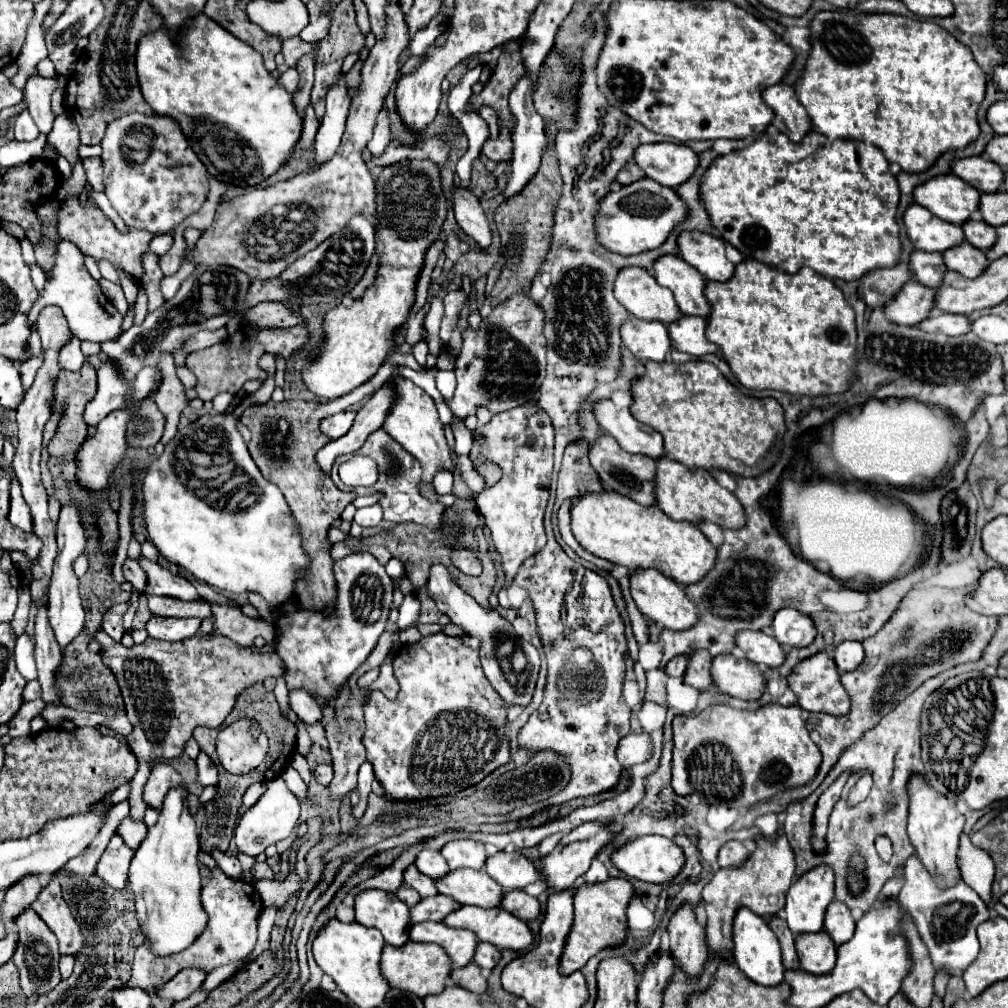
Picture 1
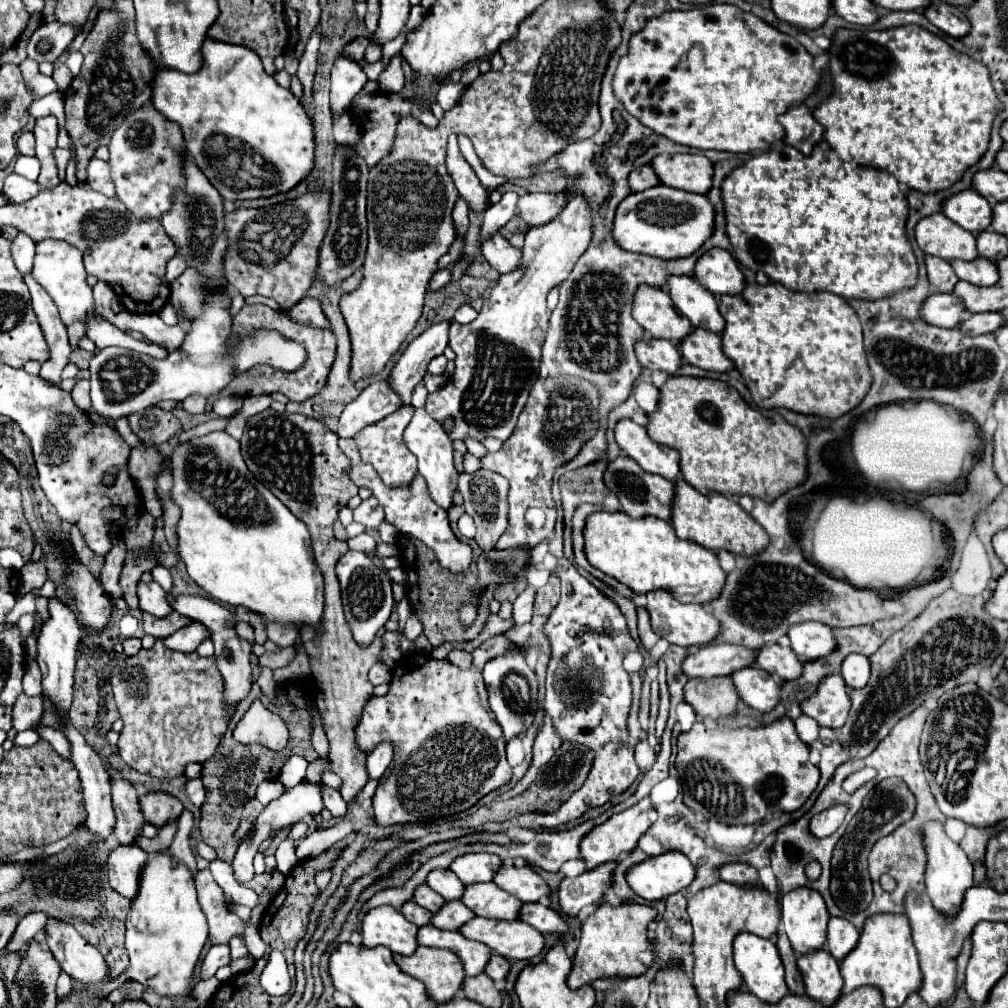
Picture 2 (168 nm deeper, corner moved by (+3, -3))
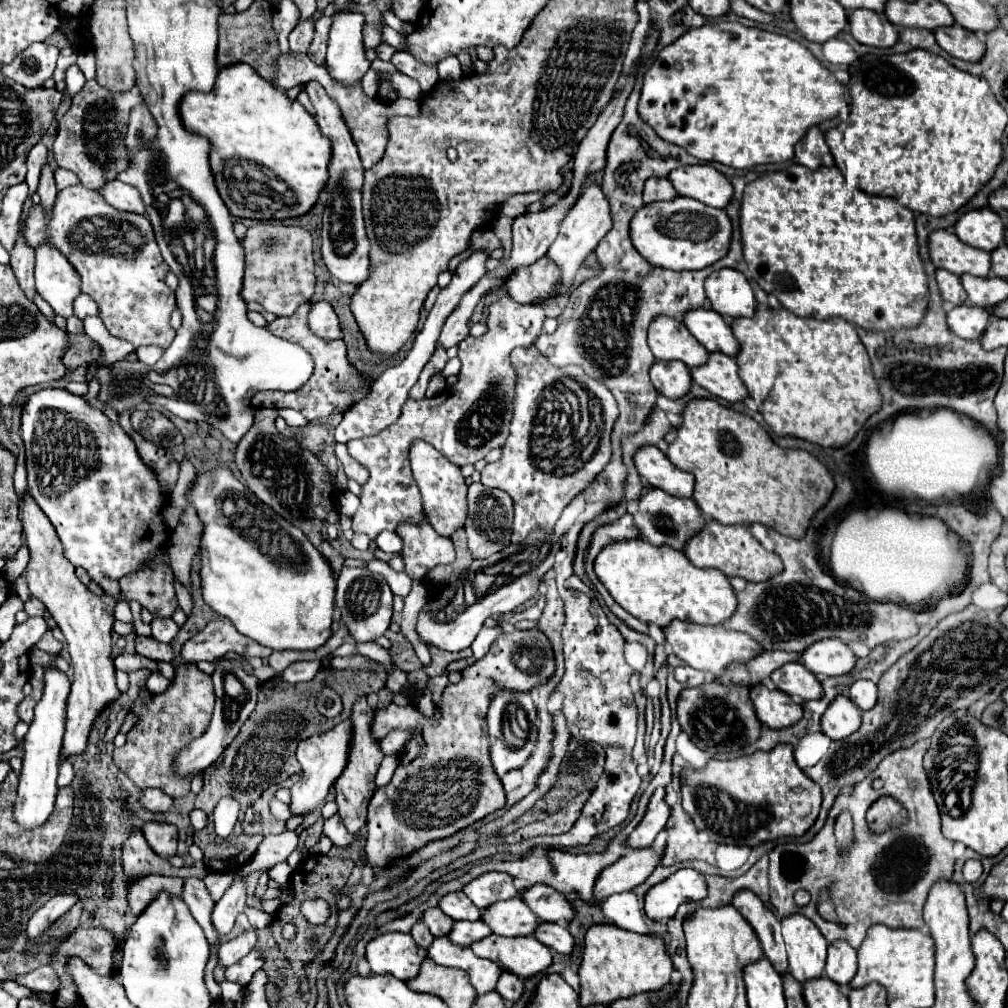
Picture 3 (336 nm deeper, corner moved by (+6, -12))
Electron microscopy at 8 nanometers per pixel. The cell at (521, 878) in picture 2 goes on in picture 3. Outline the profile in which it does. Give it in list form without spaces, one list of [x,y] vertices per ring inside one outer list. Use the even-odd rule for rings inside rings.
[[[536,884],[524,892],[520,892],[520,898],[530,906],[530,910],[542,920],[542,922],[562,922],[568,924],[576,916],[572,904],[564,894],[550,886]]]

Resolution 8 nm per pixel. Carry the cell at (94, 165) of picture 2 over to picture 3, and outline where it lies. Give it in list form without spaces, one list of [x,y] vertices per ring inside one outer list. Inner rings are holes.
[[[112,180],[110,184],[106,184],[106,188],[102,188],[102,196],[116,210],[144,214],[144,204],[142,204],[140,192],[130,184],[124,184],[120,180]]]

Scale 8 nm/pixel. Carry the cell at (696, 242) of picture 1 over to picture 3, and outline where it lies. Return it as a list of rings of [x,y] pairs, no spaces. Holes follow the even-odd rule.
[[[722,268],[706,280],[706,296],[712,310],[728,318],[752,318],[756,298],[746,276],[732,268]]]

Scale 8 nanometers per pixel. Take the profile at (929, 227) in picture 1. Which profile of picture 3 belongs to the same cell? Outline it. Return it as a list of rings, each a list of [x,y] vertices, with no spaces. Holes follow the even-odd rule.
[[[934,232],[934,236],[930,236],[930,258],[936,268],[958,276],[990,276],[990,254],[964,244],[952,232]]]

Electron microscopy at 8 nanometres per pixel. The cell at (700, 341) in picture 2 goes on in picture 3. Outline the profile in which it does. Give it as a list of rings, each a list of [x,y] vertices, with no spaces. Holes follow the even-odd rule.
[[[720,352],[710,354],[710,364],[706,364],[706,368],[692,370],[692,380],[726,402],[744,402],[748,398],[748,390],[738,376],[736,360]]]

